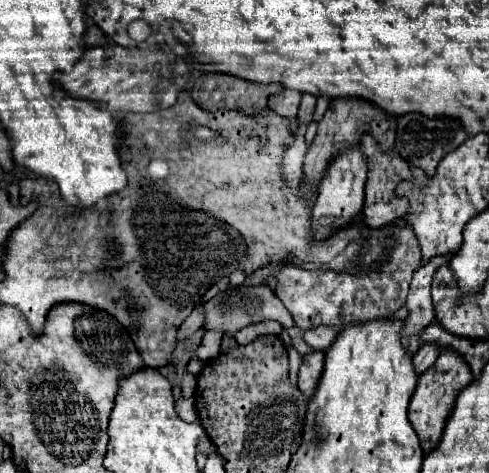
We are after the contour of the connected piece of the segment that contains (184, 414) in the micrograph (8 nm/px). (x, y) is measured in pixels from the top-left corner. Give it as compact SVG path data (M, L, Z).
M177 400L175 410L185 422L197 422L197 412L195 412L195 402L193 400Z

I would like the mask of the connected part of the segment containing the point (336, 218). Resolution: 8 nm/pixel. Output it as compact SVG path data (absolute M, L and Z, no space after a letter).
M359 144L341 150L325 170L325 176L319 184L319 194L313 206L313 230L317 238L325 238L331 230L349 224L353 218L361 214L363 208L363 188L367 178L367 160L359 148Z

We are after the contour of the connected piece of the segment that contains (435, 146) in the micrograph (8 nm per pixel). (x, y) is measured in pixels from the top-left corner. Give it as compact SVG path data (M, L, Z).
M409 112L403 114L397 120L397 140L395 140L395 152L399 156L403 156L405 160L409 160L415 166L421 166L427 176L433 176L437 164L441 162L441 158L449 152L453 152L455 148L459 148L465 140L469 138L469 132L463 128L461 120L457 118L447 118L447 116L439 116L439 118L427 118L419 112Z

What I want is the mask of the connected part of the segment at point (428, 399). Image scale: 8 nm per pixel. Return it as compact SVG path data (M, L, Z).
M443 348L439 358L435 360L435 364L419 376L419 384L417 384L411 404L409 404L409 422L417 430L417 436L421 440L421 448L425 454L437 446L443 426L445 426L445 420L455 404L457 392L461 388L465 388L471 380L473 380L473 372L471 372L469 364L465 362L465 358L461 354L457 354L451 348Z

